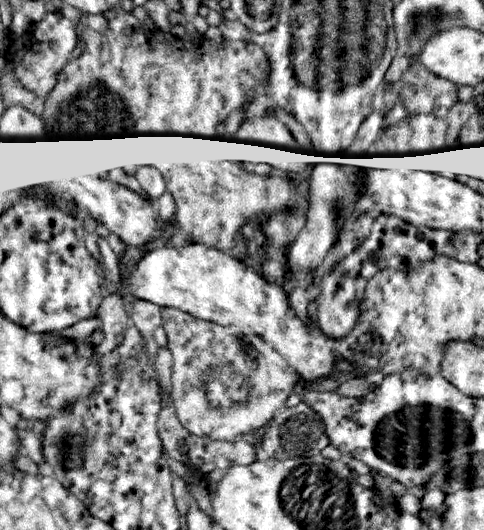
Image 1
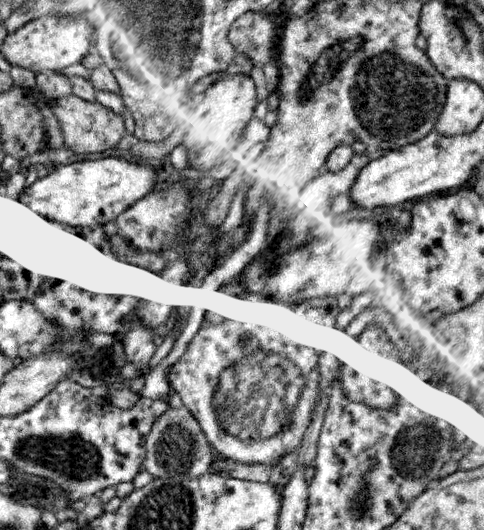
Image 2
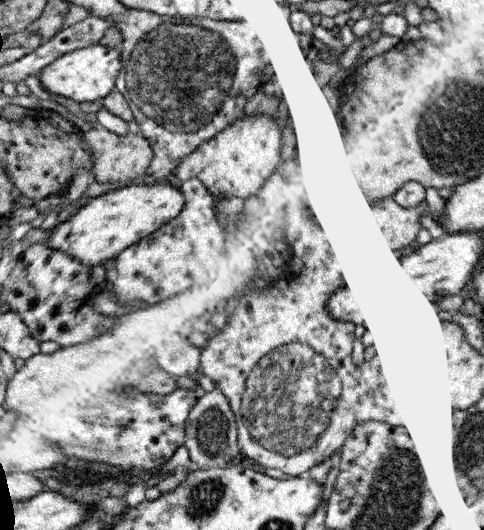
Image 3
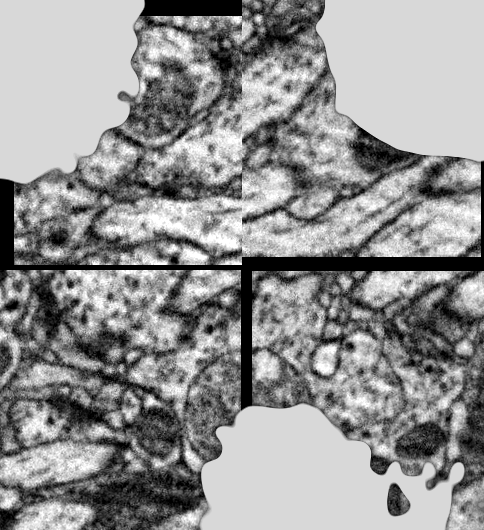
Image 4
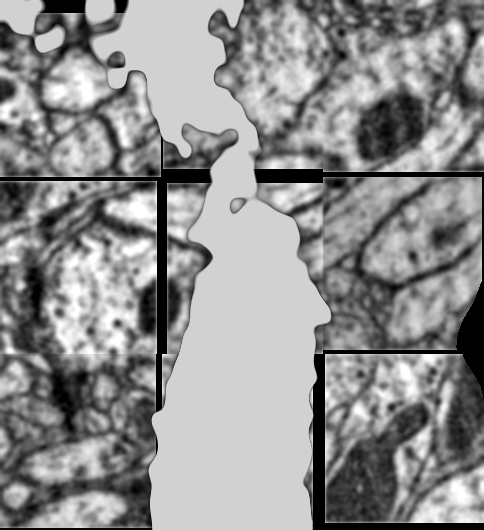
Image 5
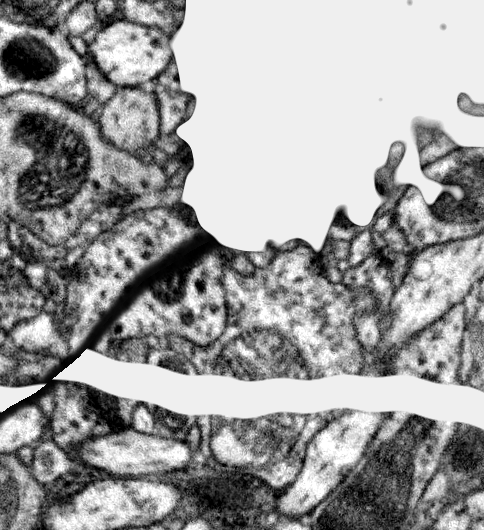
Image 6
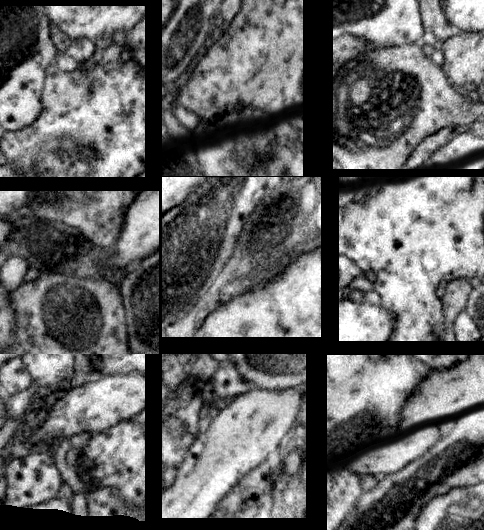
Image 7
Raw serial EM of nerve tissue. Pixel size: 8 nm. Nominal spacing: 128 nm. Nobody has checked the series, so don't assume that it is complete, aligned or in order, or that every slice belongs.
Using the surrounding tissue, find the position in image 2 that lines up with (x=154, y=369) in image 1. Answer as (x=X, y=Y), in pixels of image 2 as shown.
(x=331, y=382)

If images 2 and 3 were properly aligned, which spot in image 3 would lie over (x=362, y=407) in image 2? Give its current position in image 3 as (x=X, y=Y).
(x=387, y=420)

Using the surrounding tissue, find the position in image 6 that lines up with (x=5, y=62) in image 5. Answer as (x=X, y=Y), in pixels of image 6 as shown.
(x=39, y=31)

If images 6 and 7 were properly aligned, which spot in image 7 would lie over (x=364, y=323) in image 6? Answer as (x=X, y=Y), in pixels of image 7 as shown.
(x=174, y=457)

